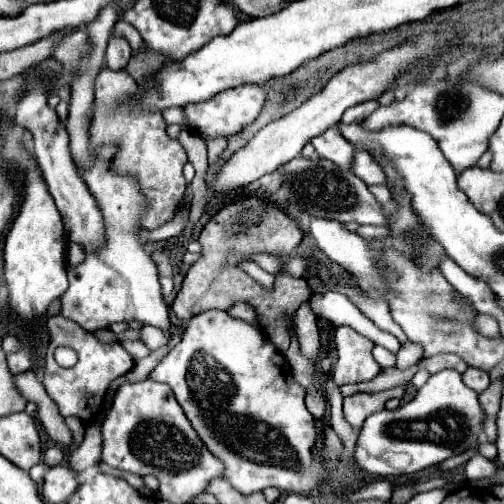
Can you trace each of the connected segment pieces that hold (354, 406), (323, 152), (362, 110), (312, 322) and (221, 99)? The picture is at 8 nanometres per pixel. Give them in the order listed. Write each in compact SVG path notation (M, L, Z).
M396 386L384 392L360 392L344 398L344 420L352 425L353 428L360 428L362 422L374 414L384 410L384 404L388 398L402 398L406 392L406 386Z
M334 126L328 128L324 134L312 138L312 146L322 158L332 160L340 168L350 168L354 158L354 146L348 144L348 140L344 140L344 136L338 134Z
M368 100L368 102L364 102L364 104L356 104L356 106L352 106L352 108L348 108L348 110L344 112L344 116L342 116L340 122L342 122L342 124L362 122L362 120L366 120L366 116L370 116L378 106L380 106L378 100Z
M304 302L294 314L294 330L300 342L300 352L313 363L317 363L320 352L320 330L316 324L316 316L308 302Z
M248 84L248 86L240 86L240 88L234 88L234 90L220 92L208 102L188 104L184 108L186 126L192 128L192 130L202 132L206 136L230 136L230 134L236 134L236 132L240 132L242 128L246 128L248 124L252 124L256 120L256 116L260 114L260 110L264 106L264 98L266 98L266 92L262 90L262 84Z

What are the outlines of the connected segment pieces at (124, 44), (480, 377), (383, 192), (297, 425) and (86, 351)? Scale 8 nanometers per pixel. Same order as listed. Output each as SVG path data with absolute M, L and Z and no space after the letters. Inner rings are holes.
M110 36L108 40L108 48L106 48L106 66L110 70L122 70L124 64L128 64L132 56L130 44L126 38L118 38L118 36Z
M468 368L468 370L462 374L462 378L464 378L464 384L470 386L472 390L476 390L478 394L484 392L484 390L490 386L488 372L484 372L484 370L480 370L480 368Z
M382 184L382 186L370 186L370 192L376 196L376 200L378 200L378 204L386 204L388 206L388 202L392 200L392 194L390 194L390 190Z
M208 310L192 318L180 344L152 370L152 380L164 382L176 394L192 428L198 432L204 446L224 464L224 478L242 494L252 494L274 486L284 492L308 494L320 488L328 478L326 466L312 454L316 440L316 426L312 414L306 410L306 390L292 378L290 366L274 348L264 332L252 324L232 318L222 310Z
M60 314L48 318L46 328L50 332L50 342L48 342L48 350L46 350L46 368L44 368L44 378L42 378L46 392L56 402L56 406L64 418L78 416L82 422L90 422L102 412L102 402L104 402L104 394L106 394L108 384L114 378L132 370L134 360L118 342L102 344L100 340L94 338L94 334L86 332L84 328L80 328L72 320L66 320ZM58 346L74 348L78 352L78 364L72 368L58 366L54 360L54 350Z

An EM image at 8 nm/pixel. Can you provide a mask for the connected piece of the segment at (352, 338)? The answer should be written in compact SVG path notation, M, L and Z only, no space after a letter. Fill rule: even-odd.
M350 326L336 327L333 335L338 356L333 366L333 380L338 386L370 381L380 372L372 356L372 340Z

